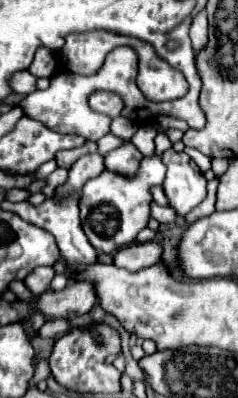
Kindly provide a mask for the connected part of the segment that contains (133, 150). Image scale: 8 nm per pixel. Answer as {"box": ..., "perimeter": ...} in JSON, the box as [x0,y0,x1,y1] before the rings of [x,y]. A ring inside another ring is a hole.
{"box":[104,142,142,176],"perimeter":[[[126,142],[120,148],[116,148],[104,156],[104,164],[108,170],[126,174],[126,176],[130,176],[130,174],[134,176],[138,172],[140,162],[142,162],[142,154],[138,152],[138,148],[132,142]]]}

